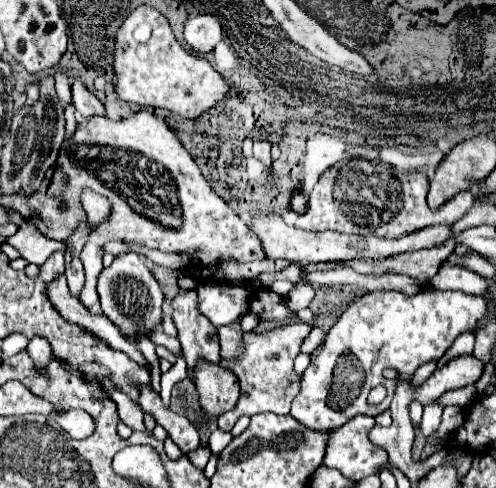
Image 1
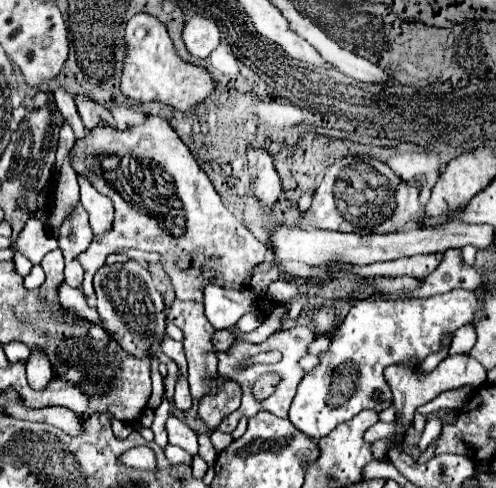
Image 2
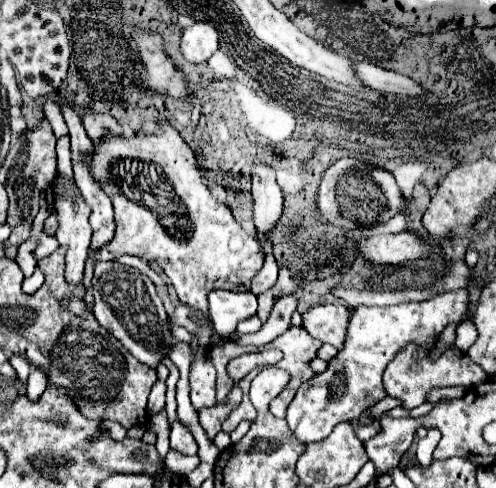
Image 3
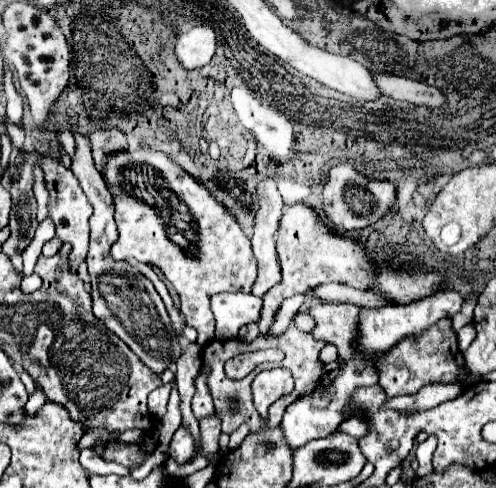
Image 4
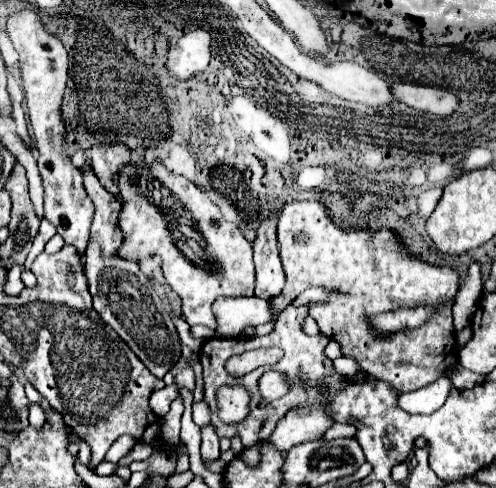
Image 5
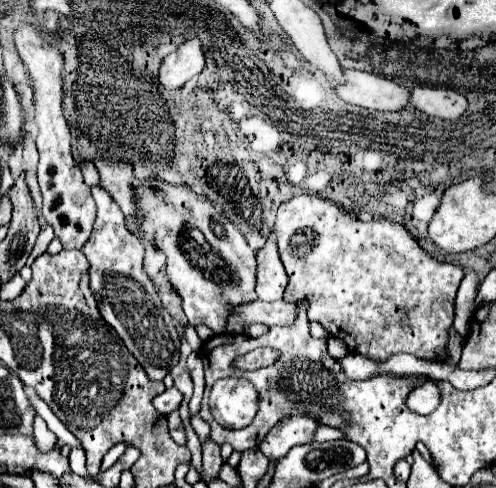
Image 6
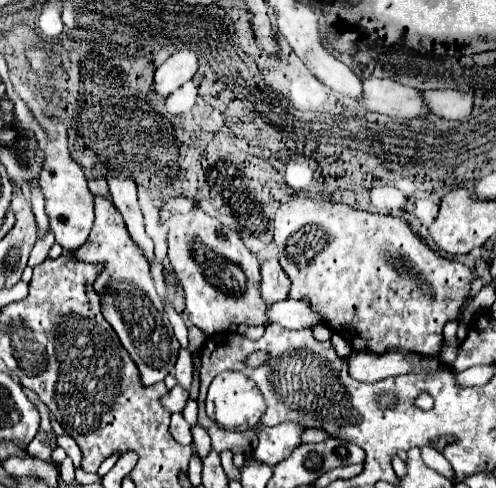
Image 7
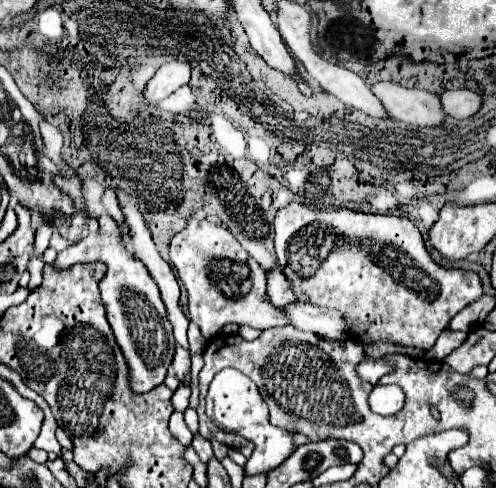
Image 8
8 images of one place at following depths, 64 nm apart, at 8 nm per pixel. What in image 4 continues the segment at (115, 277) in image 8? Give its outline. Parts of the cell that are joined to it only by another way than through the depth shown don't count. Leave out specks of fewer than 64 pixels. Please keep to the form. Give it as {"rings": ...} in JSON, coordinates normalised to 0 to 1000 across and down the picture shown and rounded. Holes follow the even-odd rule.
{"rings":[[[145,262],[153,287],[153,316],[145,324],[145,352],[157,365],[177,414],[190,422],[190,439],[181,447],[181,512],[177,512],[177,557],[185,570],[185,615],[190,615],[190,648],[206,652],[218,676],[226,676],[250,705],[315,766],[327,766],[339,754],[343,738],[363,730],[363,701],[355,680],[343,672],[343,652],[319,607],[306,578],[286,566],[282,557],[266,553],[254,537],[230,537],[218,525],[226,496],[238,488],[234,459],[230,459],[230,418],[226,398],[218,393],[202,352],[190,340],[181,287]]]}

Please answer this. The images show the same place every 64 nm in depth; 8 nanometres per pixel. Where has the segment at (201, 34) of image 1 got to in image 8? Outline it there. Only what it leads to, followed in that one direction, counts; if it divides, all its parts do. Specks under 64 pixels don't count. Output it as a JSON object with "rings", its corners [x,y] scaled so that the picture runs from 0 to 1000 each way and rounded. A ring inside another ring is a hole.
{"rings":[[[359,115],[315,143],[310,160],[294,176],[290,201],[302,213],[319,213],[323,205],[331,205],[351,184],[359,184],[367,172],[379,172],[379,168],[383,168],[383,127],[379,119]]]}

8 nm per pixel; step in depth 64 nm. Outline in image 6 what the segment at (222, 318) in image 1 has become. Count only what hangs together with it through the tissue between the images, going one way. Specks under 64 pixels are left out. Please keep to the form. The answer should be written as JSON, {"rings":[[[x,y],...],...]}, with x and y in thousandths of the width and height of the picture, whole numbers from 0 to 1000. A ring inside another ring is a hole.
{"rings":[[[512,615],[500,623],[468,627],[460,635],[452,684],[488,684],[496,668],[516,660],[536,668],[585,664],[593,656],[593,635],[597,635],[597,623],[573,623],[569,615],[556,615],[556,619]]]}

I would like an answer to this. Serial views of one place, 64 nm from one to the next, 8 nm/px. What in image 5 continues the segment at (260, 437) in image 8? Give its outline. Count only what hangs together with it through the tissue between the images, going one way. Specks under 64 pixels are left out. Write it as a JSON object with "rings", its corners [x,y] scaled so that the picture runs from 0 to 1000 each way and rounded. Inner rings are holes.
{"rings":[[[452,791],[440,799],[440,832],[444,832],[444,857],[460,869],[480,865],[500,844],[500,803],[488,791]],[[593,836],[565,861],[544,906],[565,926],[581,926],[589,914],[649,898],[669,869],[673,861],[657,836]]]}

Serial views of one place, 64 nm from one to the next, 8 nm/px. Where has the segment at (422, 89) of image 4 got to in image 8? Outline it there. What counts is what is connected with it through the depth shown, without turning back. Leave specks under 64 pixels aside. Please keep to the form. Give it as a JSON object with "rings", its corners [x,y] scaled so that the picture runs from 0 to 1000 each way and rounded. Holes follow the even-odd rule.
{"rings":[[[899,184],[887,197],[887,213],[895,221],[895,234],[903,242],[935,246],[964,230],[968,221],[968,197],[952,184]]]}

